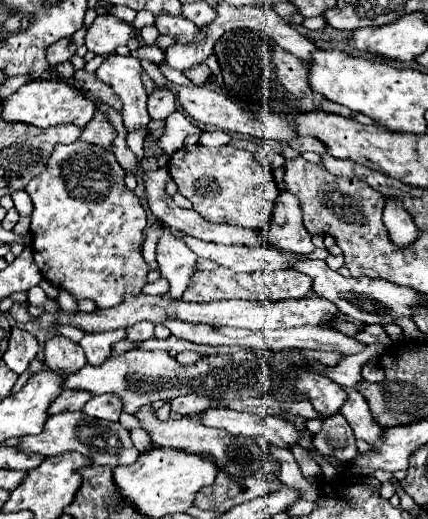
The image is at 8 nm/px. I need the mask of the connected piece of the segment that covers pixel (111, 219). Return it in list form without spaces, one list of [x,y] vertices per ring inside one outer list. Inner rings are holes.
[[[75,141],[71,145],[57,145],[47,169],[29,181],[25,191],[31,195],[35,211],[31,215],[31,237],[33,237],[33,257],[41,275],[53,285],[69,291],[75,299],[107,299],[109,285],[117,283],[119,303],[125,295],[141,295],[147,285],[149,265],[143,259],[143,229],[147,225],[147,213],[135,195],[135,191],[125,185],[125,171],[117,165],[111,151]]]

